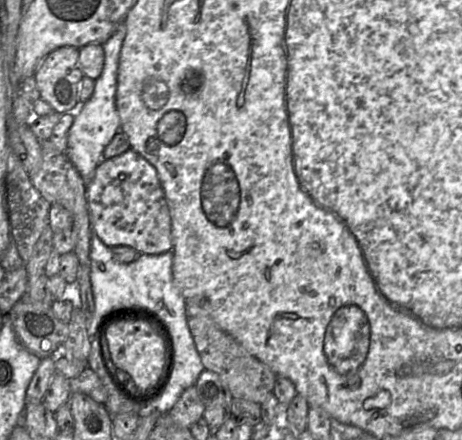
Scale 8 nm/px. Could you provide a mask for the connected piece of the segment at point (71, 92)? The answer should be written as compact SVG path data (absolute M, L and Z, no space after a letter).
M60 47L49 53L34 74L40 99L48 103L60 114L74 113L78 102L80 83L84 77L79 64L79 49L76 47Z

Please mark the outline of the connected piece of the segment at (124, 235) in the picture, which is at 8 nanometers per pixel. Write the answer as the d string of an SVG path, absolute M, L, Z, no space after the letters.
M132 149L103 160L87 183L90 222L94 232L110 248L129 246L139 254L162 254L172 251L171 216L158 174L153 165Z

